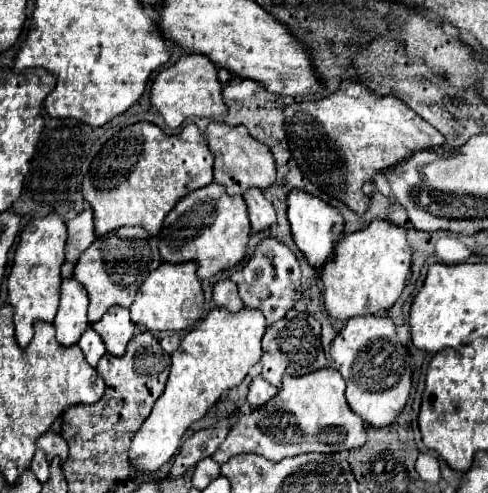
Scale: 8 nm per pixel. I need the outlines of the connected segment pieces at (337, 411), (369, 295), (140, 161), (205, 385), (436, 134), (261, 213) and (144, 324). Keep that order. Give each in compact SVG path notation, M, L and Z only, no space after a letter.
M331 368L305 374L301 378L283 378L283 386L269 406L251 414L241 414L233 424L225 442L211 456L223 464L237 454L261 454L263 458L277 462L287 456L305 452L343 452L365 444L367 426L345 400L345 380Z
M375 220L365 230L345 234L335 248L333 260L321 272L327 314L337 320L363 314L385 314L405 288L407 274L411 272L411 254L405 228L387 220Z
M137 122L123 128L117 136L113 136L95 156L83 180L83 198L93 208L97 236L103 236L123 226L141 226L151 236L157 236L163 226L163 218L171 212L175 202L179 202L193 190L209 186L211 182L213 182L213 156L207 148L207 140L203 138L195 124L187 124L179 134L165 134L151 122Z
M213 308L207 314L207 318L199 324L199 328L189 332L183 338L181 348L171 354L173 364L171 364L171 374L169 374L165 392L155 402L153 412L143 422L143 426L139 428L139 432L135 434L135 438L131 442L129 462L137 470L137 474L153 474L163 464L167 464L177 454L181 436L187 432L187 428L195 420L201 420L207 414L207 410L217 404L217 400L221 398L221 394L225 390L231 390L231 388L235 388L235 386L239 386L243 382L243 378L247 376L249 368L253 364L257 364L261 354L263 354L263 350L261 350L263 334L265 334L265 318L261 318L261 314L257 314L257 310L241 310L237 314L229 314L225 308Z
M341 82L341 88L339 88L335 94L329 94L329 96L319 98L319 100L307 100L307 102L291 104L291 108L285 110L285 132L287 132L287 136L289 136L289 150L291 150L293 158L295 158L297 164L299 164L299 170L301 170L319 190L323 190L323 192L325 192L327 196L331 196L331 198L341 200L347 208L351 208L351 210L353 210L355 214L359 214L359 216L363 216L363 214L367 212L367 208L369 208L369 196L363 192L363 184L365 184L365 182L373 182L373 178L375 178L377 174L385 174L387 170L391 170L391 168L395 168L397 164L401 164L407 156L411 156L411 154L415 154L415 152L421 152L421 150L429 150L429 148L443 146L443 142L445 142L445 136L443 136L437 128L433 128L429 122L425 122L419 114L415 114L401 98L397 98L397 96L375 96L375 94L369 94L369 90L365 90L365 86L361 86L359 82Z
M249 190L247 194L243 194L243 198L249 208L253 232L263 232L269 230L273 224L277 224L277 212L261 190Z
M161 264L149 278L141 284L137 298L131 306L131 322L141 330L149 332L165 332L165 330L189 330L203 318L203 290L197 278L197 264Z

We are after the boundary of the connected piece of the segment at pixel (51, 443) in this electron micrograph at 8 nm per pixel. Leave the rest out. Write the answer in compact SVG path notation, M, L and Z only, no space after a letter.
M47 432L37 440L37 448L41 448L47 456L47 460L51 462L53 458L61 458L61 462L67 460L67 442L55 434L55 432Z

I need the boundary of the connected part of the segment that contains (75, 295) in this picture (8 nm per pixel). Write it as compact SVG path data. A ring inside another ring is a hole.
M63 280L61 284L61 304L55 316L55 332L57 342L61 346L73 346L79 342L81 334L87 330L87 292L85 288L75 280Z

